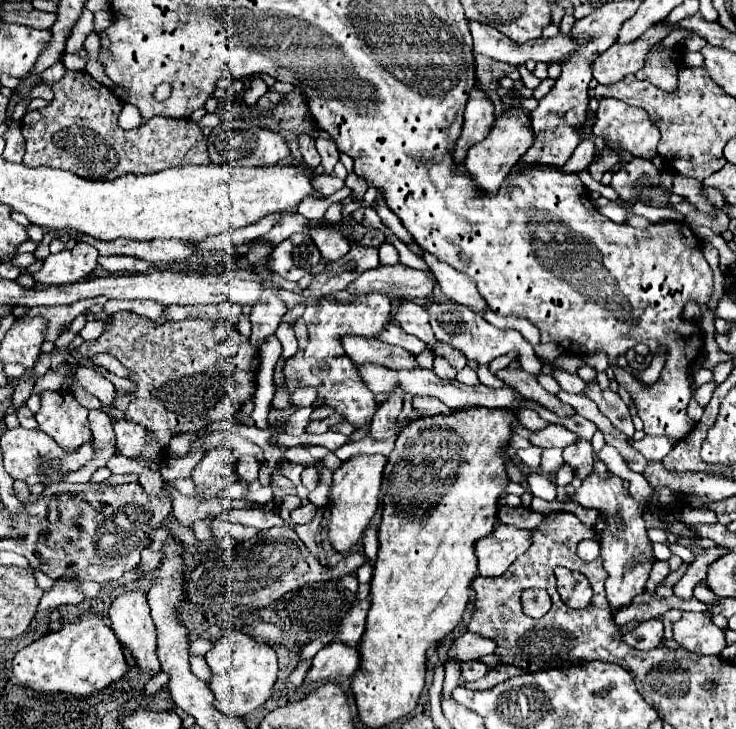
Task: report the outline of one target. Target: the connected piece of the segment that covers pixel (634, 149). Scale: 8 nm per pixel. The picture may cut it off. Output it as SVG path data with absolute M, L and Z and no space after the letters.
M602 98L592 132L600 132L606 140L616 140L622 150L634 156L654 158L658 154L658 126L642 108Z

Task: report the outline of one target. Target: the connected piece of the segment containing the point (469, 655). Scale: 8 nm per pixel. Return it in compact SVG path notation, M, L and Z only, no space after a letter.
M464 632L448 650L448 658L460 658L460 660L476 660L482 656L494 654L494 642L482 640L482 636L474 636L472 632Z

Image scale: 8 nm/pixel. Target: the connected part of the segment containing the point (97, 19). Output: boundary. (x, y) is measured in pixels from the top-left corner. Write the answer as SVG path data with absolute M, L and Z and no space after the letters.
M102 10L102 12L94 14L94 30L96 32L104 32L110 24L112 24L112 14L110 12Z

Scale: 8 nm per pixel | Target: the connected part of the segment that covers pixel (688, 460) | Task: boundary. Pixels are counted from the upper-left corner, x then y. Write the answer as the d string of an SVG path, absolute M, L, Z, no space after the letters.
M712 398L704 410L702 420L694 426L694 430L686 438L676 442L676 446L670 452L672 464L666 464L666 468L670 468L670 472L712 472L710 468L706 468L702 464L698 452L700 452L702 440L706 438L708 428L716 422L716 416L718 416L716 406L718 404L720 404L720 398Z

